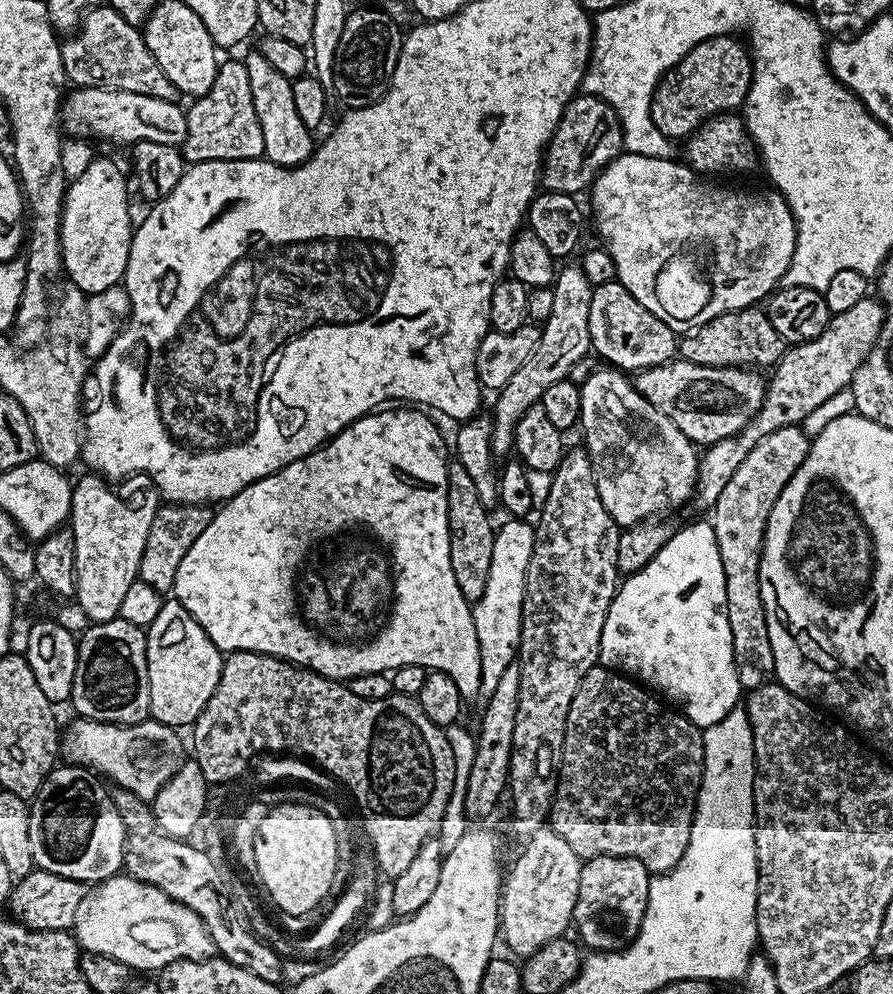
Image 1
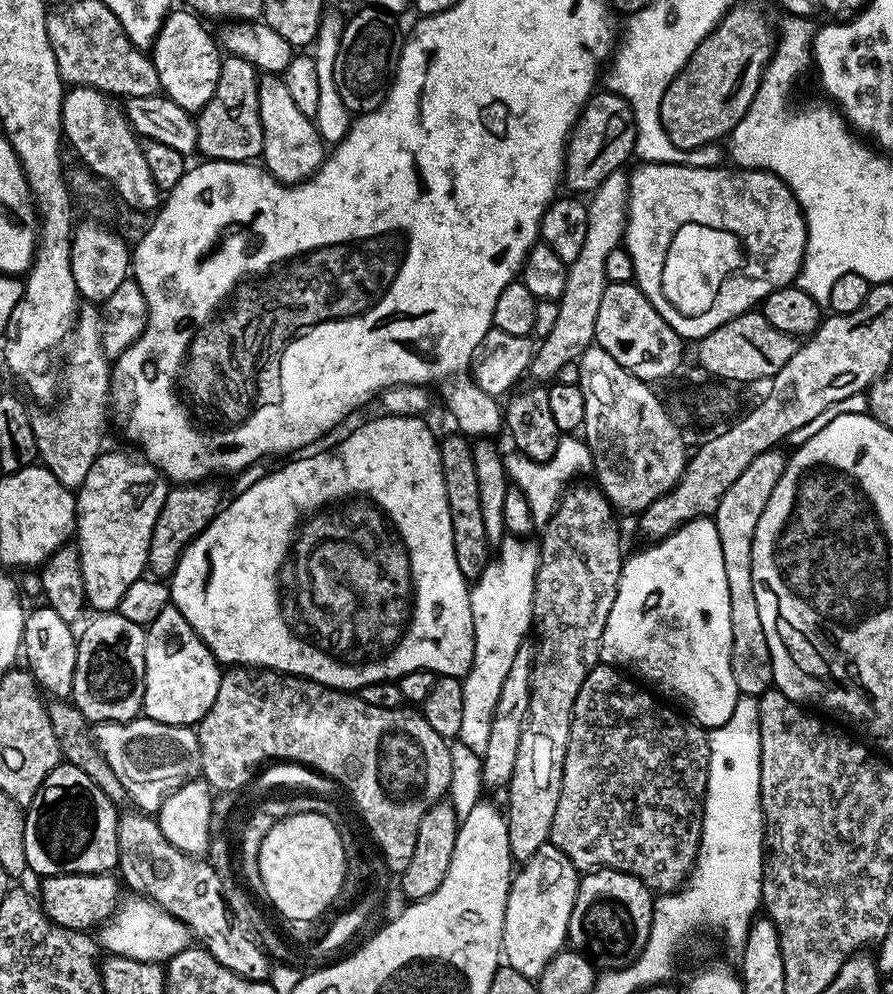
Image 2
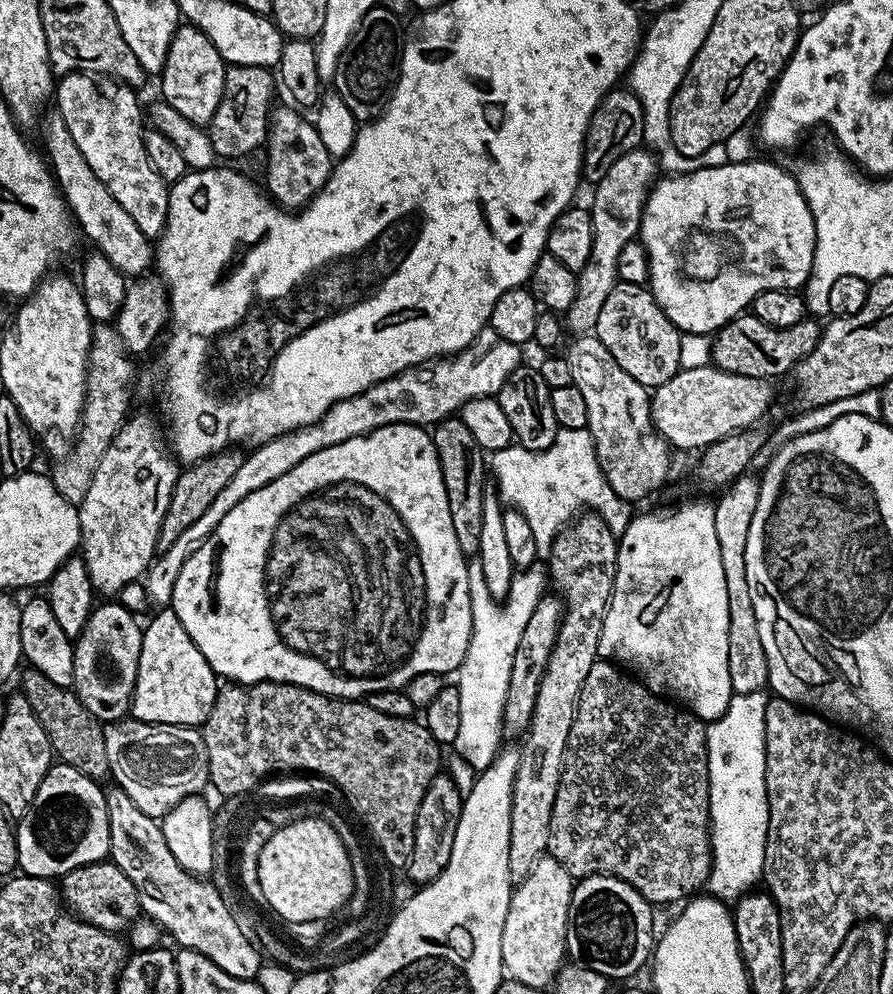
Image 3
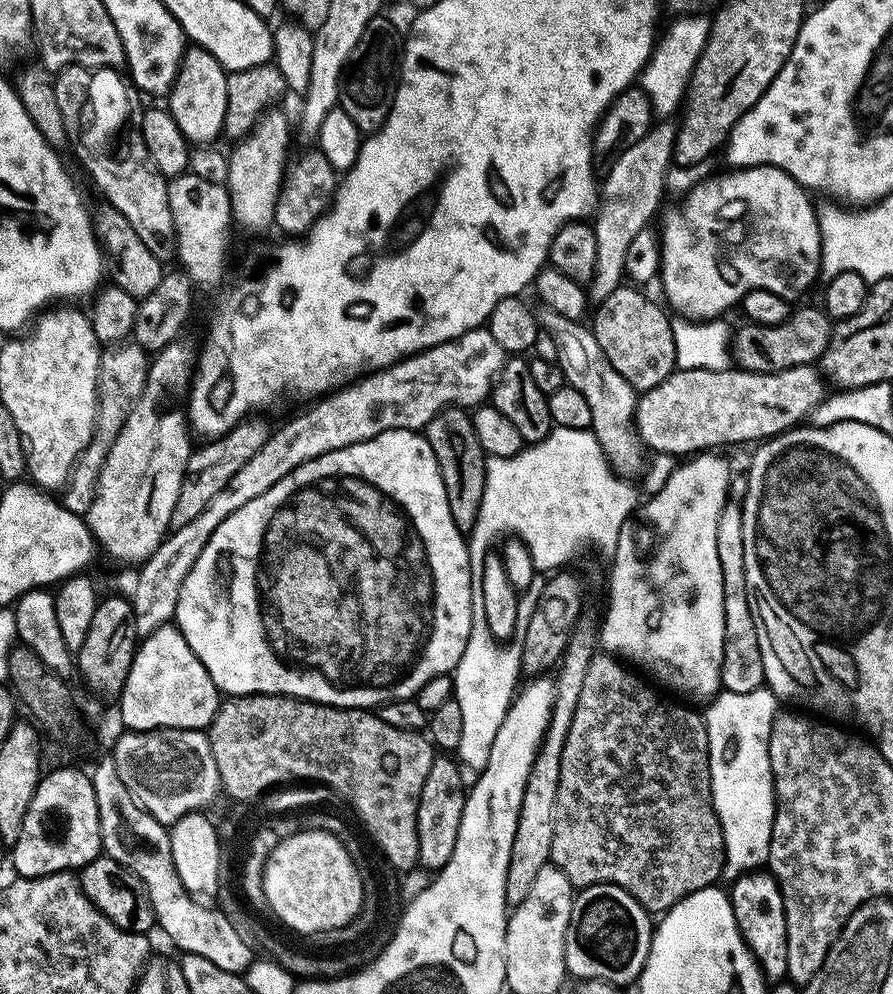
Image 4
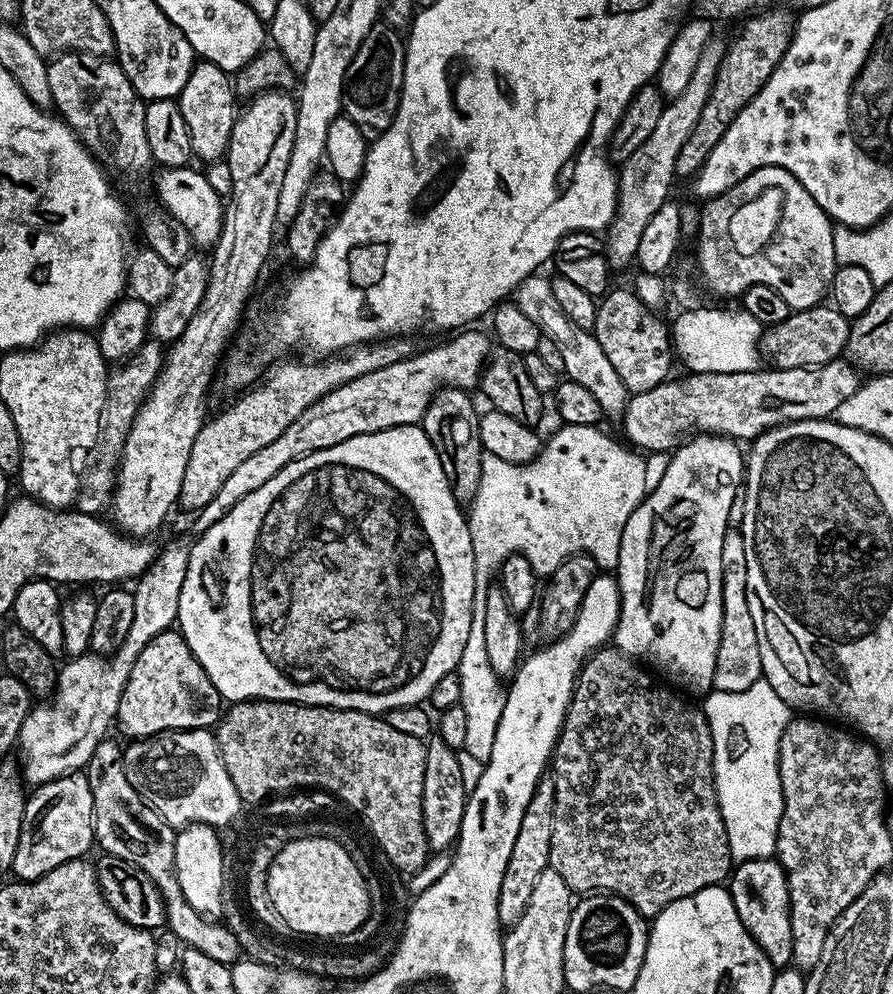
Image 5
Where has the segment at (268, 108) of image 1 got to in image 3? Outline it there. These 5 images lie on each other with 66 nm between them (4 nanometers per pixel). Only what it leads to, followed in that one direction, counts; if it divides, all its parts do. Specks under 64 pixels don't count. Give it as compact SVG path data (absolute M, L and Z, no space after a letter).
M273 107L270 113L266 141L268 169L264 180L268 183L267 195L275 203L285 210L299 210L324 189L334 167L334 158L321 141L315 123L309 117L307 120L303 111L287 107Z

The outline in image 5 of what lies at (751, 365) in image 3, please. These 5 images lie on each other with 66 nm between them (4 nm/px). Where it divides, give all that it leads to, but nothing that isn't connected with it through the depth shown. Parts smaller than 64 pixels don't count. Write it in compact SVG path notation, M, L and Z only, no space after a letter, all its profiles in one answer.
M828 302L815 304L806 310L789 311L786 322L763 329L759 355L774 368L817 368L831 360L841 359L848 345L849 323L849 317Z

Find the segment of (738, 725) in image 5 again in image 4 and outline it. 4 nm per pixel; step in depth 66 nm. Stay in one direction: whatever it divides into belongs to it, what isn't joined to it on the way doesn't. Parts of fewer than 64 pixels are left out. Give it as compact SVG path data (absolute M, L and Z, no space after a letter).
M761 686L746 694L721 691L707 708L708 712L703 713L703 718L708 726L712 805L718 814L724 835L724 876L735 878L746 872L757 871L768 863L770 834L776 817L776 791L770 770L768 743L772 723L778 715L778 701L771 688Z

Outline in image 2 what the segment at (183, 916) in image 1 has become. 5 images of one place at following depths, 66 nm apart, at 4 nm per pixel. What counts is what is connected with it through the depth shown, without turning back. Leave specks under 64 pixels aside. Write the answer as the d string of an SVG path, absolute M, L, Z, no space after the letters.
M133 895L131 899L125 899L112 913L112 919L99 929L99 943L103 947L105 944L111 955L167 962L171 956L189 947L190 933L181 920L159 908L153 900L137 895Z

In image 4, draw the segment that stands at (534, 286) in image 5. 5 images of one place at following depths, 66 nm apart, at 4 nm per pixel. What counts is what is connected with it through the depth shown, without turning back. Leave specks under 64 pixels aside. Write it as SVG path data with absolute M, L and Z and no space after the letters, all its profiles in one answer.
M549 310L541 311L538 319L543 331L551 334L558 346L558 365L564 372L565 381L572 388L582 390L589 403L590 430L598 438L611 468L624 479L637 479L636 476L644 468L646 449L636 430L636 390L614 370L609 359L602 354L602 346L598 346L591 327Z

